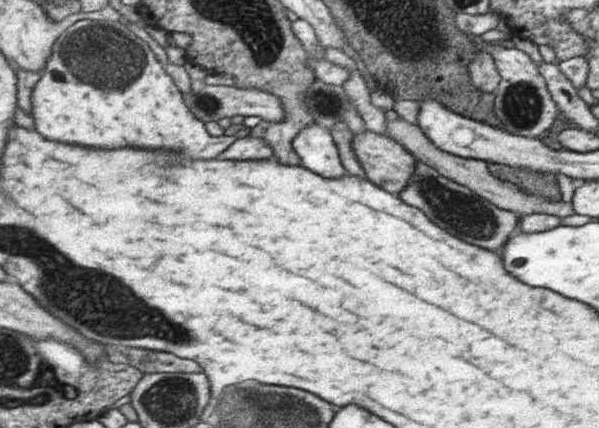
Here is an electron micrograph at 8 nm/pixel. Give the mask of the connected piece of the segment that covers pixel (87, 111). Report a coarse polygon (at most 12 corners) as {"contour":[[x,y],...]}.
{"contour":[[128,22],[61,35],[35,128],[93,148],[222,155]]}

